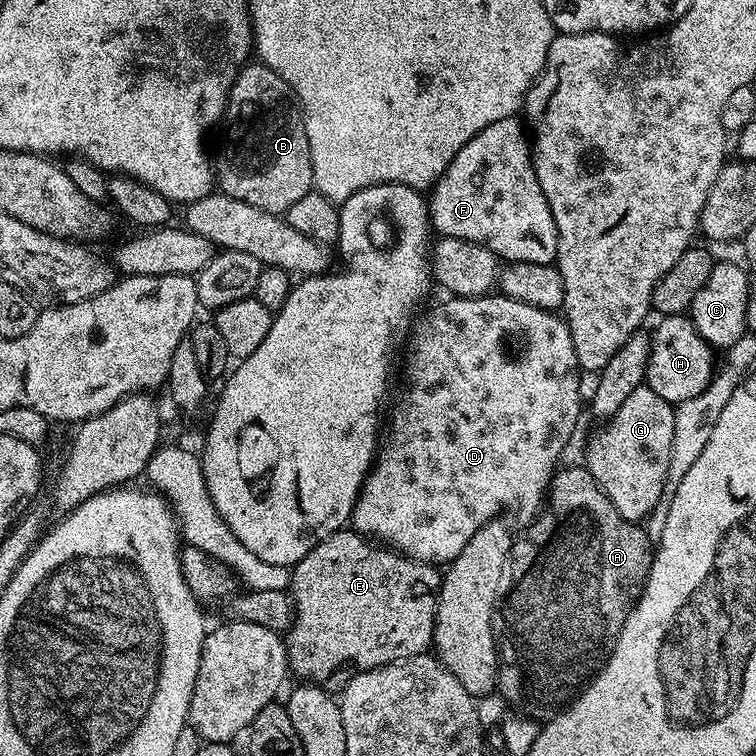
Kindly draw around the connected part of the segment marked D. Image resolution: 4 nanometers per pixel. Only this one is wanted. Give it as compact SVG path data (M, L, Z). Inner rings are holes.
M503 294L448 298L445 304L430 309L424 317L422 316L410 328L412 337L408 340L408 365L404 368L404 376L408 379L408 385L404 388L404 401L392 412L392 433L385 444L383 441L379 445L372 466L368 469L368 475L360 485L350 524L360 535L401 552L411 560L423 560L425 564L444 566L460 553L462 546L466 546L470 538L474 538L479 528L504 514L500 512L516 512L516 520L524 524L523 526L531 525L535 521L545 503L554 469L561 463L560 455L563 454L568 439L575 434L576 423L580 420L582 369L574 354L574 342L570 338L568 321L563 315L547 312L538 306L526 306L526 302L518 302ZM508 336L512 340L520 340L521 346L524 347L520 356L508 357L504 353L504 343L507 342Z

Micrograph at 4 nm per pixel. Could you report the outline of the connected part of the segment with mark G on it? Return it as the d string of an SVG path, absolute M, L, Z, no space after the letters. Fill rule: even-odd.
M642 386L622 402L618 412L600 426L588 440L589 474L600 489L614 502L614 510L633 522L647 521L661 507L664 488L669 487L670 450L674 450L675 407L658 398L654 390Z

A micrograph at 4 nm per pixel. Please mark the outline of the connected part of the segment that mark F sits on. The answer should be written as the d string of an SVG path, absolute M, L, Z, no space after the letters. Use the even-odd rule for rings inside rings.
M516 116L502 118L502 122L494 122L494 126L486 126L486 130L474 134L474 138L470 138L470 142L466 142L466 146L454 154L450 166L446 166L444 173L432 185L427 201L428 219L440 236L478 242L504 262L550 264L555 261L558 230L554 226L554 214L550 214L546 194L542 194L542 186L538 186L538 174L532 165L529 133Z

